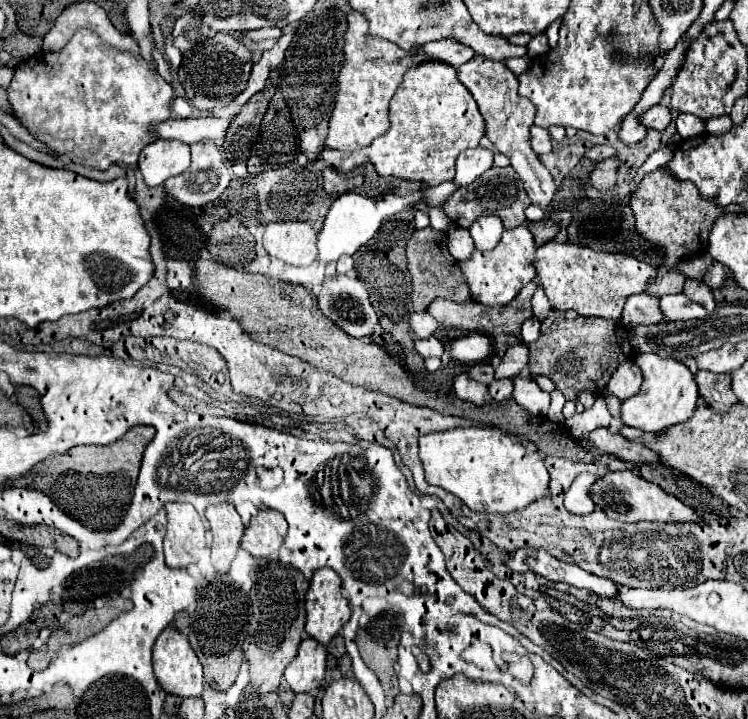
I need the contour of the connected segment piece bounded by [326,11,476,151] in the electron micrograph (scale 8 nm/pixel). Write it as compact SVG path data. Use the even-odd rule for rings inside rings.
M352 11L348 15L348 31L344 37L346 37L346 45L344 45L346 61L338 77L338 95L330 117L330 131L326 137L326 147L338 149L338 151L364 149L388 129L388 103L396 93L398 85L402 83L402 75L412 65L424 59L440 59L450 63L452 67L460 67L462 63L470 61L476 55L476 51L470 51L470 47L454 39L440 39L440 41L426 43L420 47L418 55L410 55L408 51L398 49L390 41L374 39L368 33L366 19L358 11Z

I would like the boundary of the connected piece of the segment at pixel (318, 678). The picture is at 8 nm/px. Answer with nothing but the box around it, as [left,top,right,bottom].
[284,637,326,693]

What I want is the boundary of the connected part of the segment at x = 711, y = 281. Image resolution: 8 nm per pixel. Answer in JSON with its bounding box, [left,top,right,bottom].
[704,261,730,289]

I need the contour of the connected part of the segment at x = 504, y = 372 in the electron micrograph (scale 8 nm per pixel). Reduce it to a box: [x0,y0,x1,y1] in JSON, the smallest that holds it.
[496,343,528,379]

